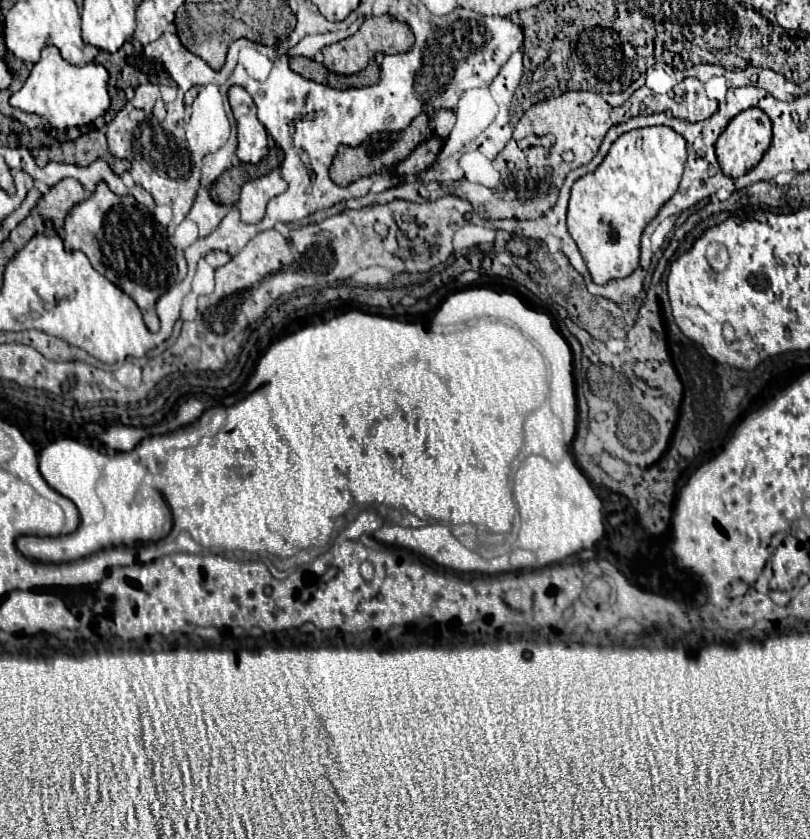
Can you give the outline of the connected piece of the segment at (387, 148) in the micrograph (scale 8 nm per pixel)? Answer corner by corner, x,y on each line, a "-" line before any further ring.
422,113
412,121
412,125
408,129
404,129
400,133
376,133
376,135
368,137
368,141
364,141
356,149
342,145
330,167
330,179
334,183
338,183
340,187
346,187
362,177
370,177
372,173
382,173
384,169
390,169
392,165
404,161
420,143
424,143
426,139
432,139
432,137
434,137
434,131
430,127
430,119
426,113

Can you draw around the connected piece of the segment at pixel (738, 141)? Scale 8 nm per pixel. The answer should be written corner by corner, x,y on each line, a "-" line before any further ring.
752,107
738,113
716,141
716,155
718,155
718,163
724,175
742,177
746,171
754,169
760,163
762,155
770,149
770,139
772,139
772,123
770,123
770,117
762,109

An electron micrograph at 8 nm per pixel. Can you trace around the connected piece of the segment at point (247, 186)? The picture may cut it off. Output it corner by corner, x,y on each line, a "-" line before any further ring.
274,169
260,179
252,179
242,185
238,209
242,213
244,223
258,223
266,213
266,205
272,197
284,193
288,183
280,177
280,171

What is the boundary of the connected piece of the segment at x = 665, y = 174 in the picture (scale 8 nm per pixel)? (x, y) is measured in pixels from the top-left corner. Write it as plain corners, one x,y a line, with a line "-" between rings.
664,125
644,127
618,137
612,143
606,159
600,163
600,167
590,175
580,177
572,185
568,205
568,231
576,241
582,259
596,285
606,285
612,279
624,279
638,269
640,237
646,225
658,215
660,207
676,193
680,177
684,173
684,163
686,163
686,143
674,129

